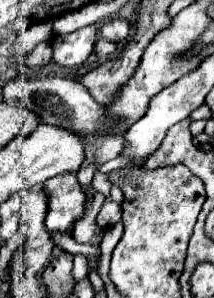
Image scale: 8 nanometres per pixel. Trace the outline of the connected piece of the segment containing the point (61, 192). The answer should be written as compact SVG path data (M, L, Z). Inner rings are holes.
M64 172L42 184L48 194L48 212L44 218L46 228L66 232L74 218L84 210L84 192L76 180L76 172Z

